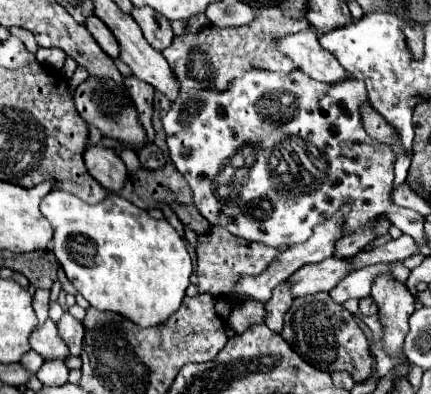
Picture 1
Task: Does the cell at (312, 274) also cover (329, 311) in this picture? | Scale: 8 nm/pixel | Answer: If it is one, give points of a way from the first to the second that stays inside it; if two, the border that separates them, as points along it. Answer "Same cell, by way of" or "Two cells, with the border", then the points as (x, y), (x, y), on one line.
Two cells, with the border (293, 299), (303, 298), (304, 296), (309, 296), (310, 294), (317, 294), (318, 292), (328, 293)

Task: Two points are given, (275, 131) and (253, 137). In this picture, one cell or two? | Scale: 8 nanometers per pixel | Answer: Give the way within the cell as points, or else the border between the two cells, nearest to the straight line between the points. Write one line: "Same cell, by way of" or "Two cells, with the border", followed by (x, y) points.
Same cell, by way of (265, 136)

